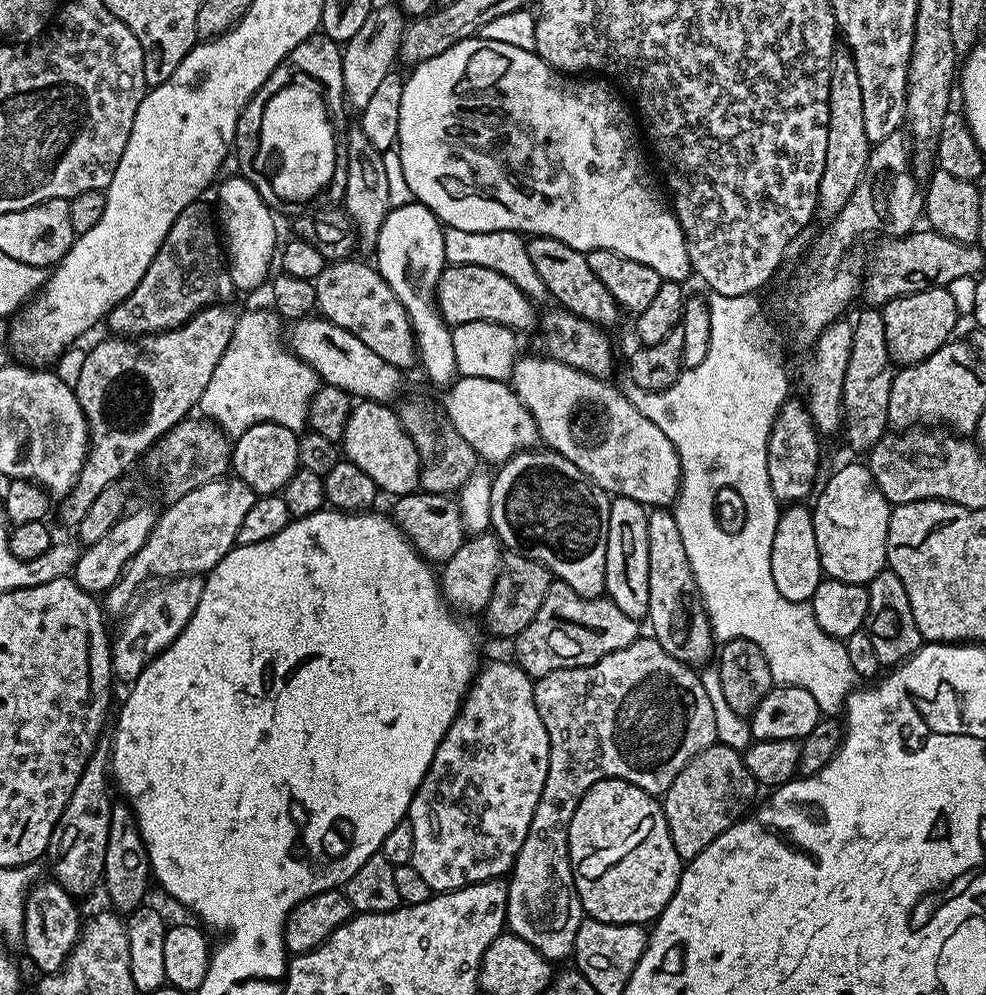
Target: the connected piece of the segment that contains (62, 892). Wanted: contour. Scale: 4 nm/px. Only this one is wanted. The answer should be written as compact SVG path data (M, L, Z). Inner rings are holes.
M55 879L37 882L28 889L28 897L24 899L24 923L22 925L22 945L24 952L32 959L37 973L58 972L68 960L69 954L80 937L82 915L74 897Z

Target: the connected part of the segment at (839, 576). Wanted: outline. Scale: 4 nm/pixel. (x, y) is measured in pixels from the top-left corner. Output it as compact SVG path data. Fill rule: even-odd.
M867 463L848 464L840 468L819 489L812 508L814 538L818 542L818 554L822 562L824 576L842 582L854 582L867 586L879 572L885 571L888 555L886 554L886 534L888 533L888 499L880 493Z

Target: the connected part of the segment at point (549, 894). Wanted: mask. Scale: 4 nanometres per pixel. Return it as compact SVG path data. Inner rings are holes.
M641 638L635 640L630 646L614 650L606 654L598 663L591 664L585 668L563 668L557 672L551 672L539 677L534 684L534 702L538 706L538 718L542 718L542 726L546 726L548 735L548 773L546 782L542 786L542 794L538 798L538 806L534 806L534 818L530 822L530 830L526 834L526 842L522 842L522 850L518 850L516 862L512 865L508 885L508 918L506 921L507 931L513 932L518 938L530 942L538 954L542 954L545 960L559 962L573 955L576 946L576 931L578 926L586 918L582 902L578 898L578 890L574 886L572 877L572 863L568 857L568 827L570 818L574 818L574 810L578 802L599 780L625 780L642 790L653 794L667 792L669 786L678 778L678 774L691 762L702 750L709 748L711 744L717 743L716 736L716 708L712 705L712 696L708 688L695 676L693 669L684 664L678 658L666 654L662 646L654 638Z

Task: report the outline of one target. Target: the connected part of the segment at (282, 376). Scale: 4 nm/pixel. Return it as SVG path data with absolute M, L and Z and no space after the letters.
M275 311L240 312L234 334L218 362L198 408L213 423L219 424L229 438L240 436L255 424L286 426L300 434L308 422L310 402L322 381L314 369L282 343L282 320Z

